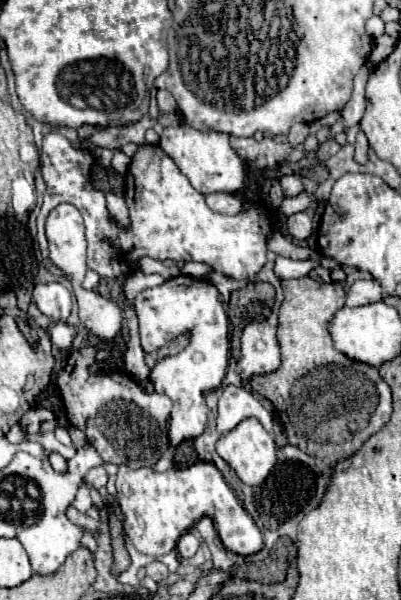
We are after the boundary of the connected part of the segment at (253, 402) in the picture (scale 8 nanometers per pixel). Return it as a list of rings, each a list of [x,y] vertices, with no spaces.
[[[226,386],[218,400],[218,432],[226,434],[236,424],[240,424],[244,418],[256,416],[260,424],[272,432],[272,416],[270,412],[252,396],[252,392],[238,388],[238,386]]]

